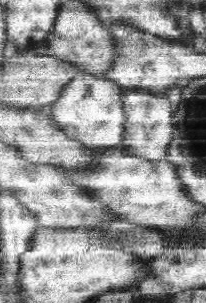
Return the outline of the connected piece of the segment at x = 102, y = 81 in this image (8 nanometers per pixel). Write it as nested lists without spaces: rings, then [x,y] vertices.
[[[79,70],[78,74],[63,89],[63,93],[61,93],[63,97],[59,97],[59,99],[55,101],[55,105],[52,105],[53,111],[51,111],[51,114],[55,115],[55,119],[59,119],[57,122],[63,125],[63,128],[65,128],[67,132],[73,134],[75,138],[87,142],[89,146],[97,146],[102,149],[121,149],[127,123],[125,102],[123,102],[125,91],[126,89],[121,86],[119,82],[113,80],[113,78]]]

